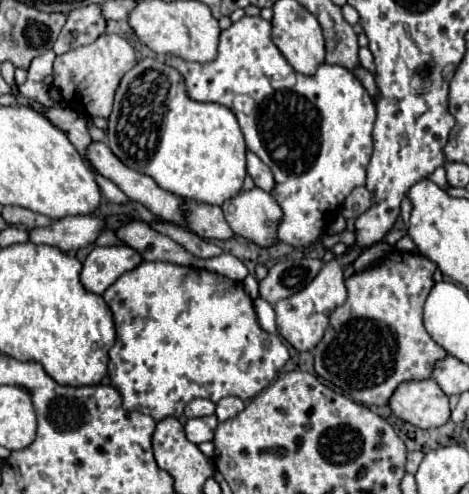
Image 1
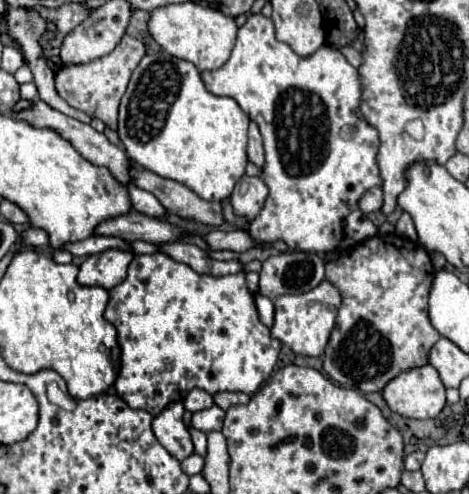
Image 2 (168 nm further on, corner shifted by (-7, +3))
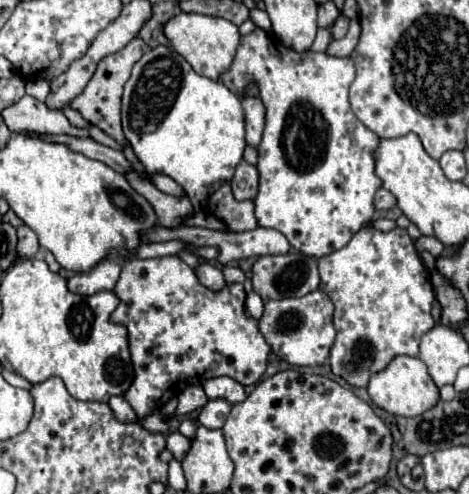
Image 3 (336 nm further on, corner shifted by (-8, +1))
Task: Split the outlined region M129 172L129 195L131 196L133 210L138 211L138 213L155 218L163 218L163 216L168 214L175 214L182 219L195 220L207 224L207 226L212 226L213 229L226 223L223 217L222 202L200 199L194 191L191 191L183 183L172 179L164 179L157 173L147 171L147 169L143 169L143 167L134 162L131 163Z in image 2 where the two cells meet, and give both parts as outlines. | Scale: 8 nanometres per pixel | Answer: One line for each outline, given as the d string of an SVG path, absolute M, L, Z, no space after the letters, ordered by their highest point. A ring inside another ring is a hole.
M134 162L131 163L129 172L129 184L155 195L161 205L167 209L168 214L175 214L182 219L195 220L212 226L213 229L226 223L223 217L222 202L200 199L183 183L164 179Z
M128 184L128 188L133 210L138 211L142 215L155 218L163 218L163 216L168 215L167 209L161 205L155 195L144 189L139 189L133 184Z

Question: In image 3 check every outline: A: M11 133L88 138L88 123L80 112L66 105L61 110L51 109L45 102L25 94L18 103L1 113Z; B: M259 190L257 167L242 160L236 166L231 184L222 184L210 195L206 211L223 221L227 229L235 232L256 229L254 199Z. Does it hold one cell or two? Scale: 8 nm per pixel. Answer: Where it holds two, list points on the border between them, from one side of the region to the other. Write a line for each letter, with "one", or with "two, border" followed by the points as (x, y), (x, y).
A: two, border (61, 110), (73, 124), (86, 128)
B: two, border (231, 184), (231, 193), (235, 198), (238, 200), (247, 199), (253, 202)

